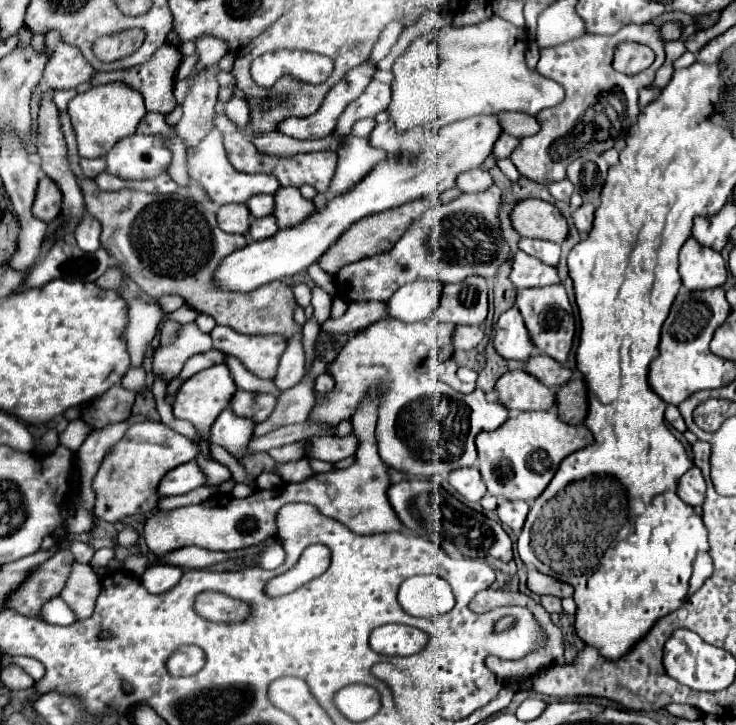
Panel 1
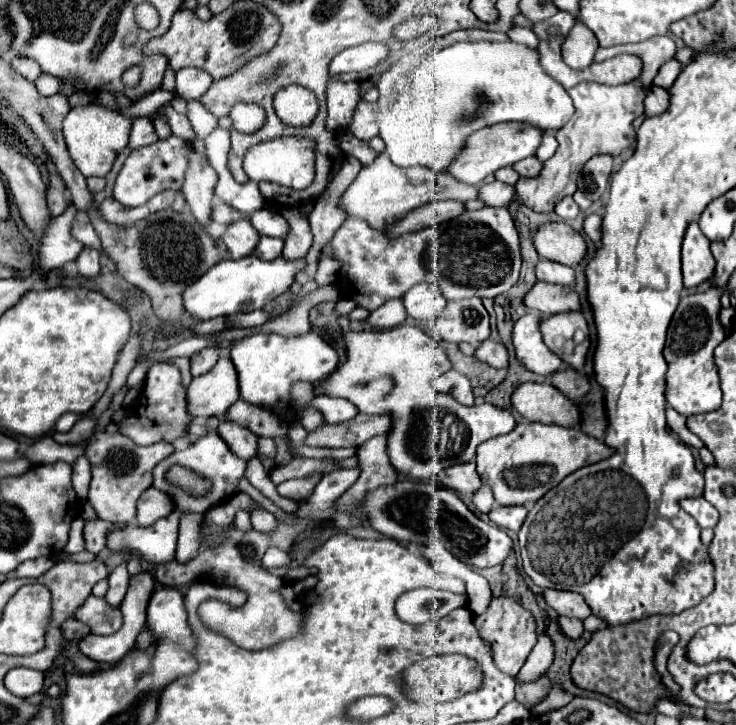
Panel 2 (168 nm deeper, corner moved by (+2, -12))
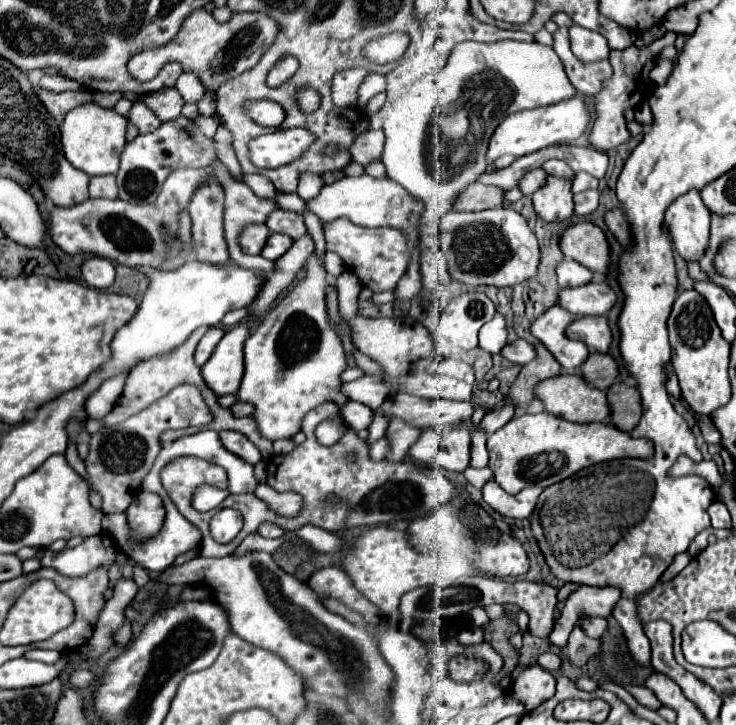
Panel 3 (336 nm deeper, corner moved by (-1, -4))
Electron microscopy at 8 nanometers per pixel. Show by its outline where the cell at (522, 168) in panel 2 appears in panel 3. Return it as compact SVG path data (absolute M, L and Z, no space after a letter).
M547 160L547 162L543 162L541 170L545 170L551 176L563 176L563 178L575 176L575 172L571 168L567 168L567 164L563 160Z

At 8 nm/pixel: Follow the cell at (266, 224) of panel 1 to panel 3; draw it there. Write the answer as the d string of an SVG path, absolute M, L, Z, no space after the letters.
M271 234L265 248L263 248L263 252L261 252L261 256L275 262L289 250L291 244L293 244L291 236L287 236L287 234Z

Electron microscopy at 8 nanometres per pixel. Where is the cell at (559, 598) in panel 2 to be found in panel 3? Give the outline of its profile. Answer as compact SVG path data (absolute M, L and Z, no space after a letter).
M579 586L575 592L569 594L561 610L561 618L557 620L553 632L549 634L549 640L557 648L563 648L563 644L567 644L567 638L581 616L603 616L605 618L611 614L611 608L619 598L621 598L621 592L617 588Z

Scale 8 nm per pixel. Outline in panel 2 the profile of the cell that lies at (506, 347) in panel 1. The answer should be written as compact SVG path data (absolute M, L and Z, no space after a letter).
M526 314L514 324L514 348L518 360L532 372L542 374L542 376L552 376L558 372L564 362L560 356L556 356L542 340L540 336L540 320L542 314Z

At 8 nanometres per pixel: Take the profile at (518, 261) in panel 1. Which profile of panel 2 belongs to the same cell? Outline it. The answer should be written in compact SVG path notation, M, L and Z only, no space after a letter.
M536 282L534 288L526 294L526 306L544 316L560 312L582 312L580 298L572 286L558 286L548 282Z

